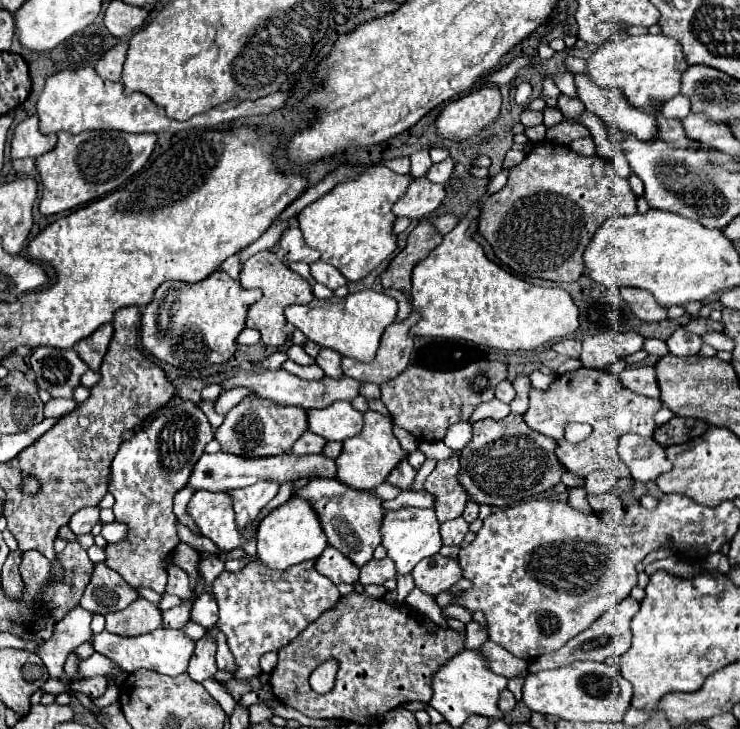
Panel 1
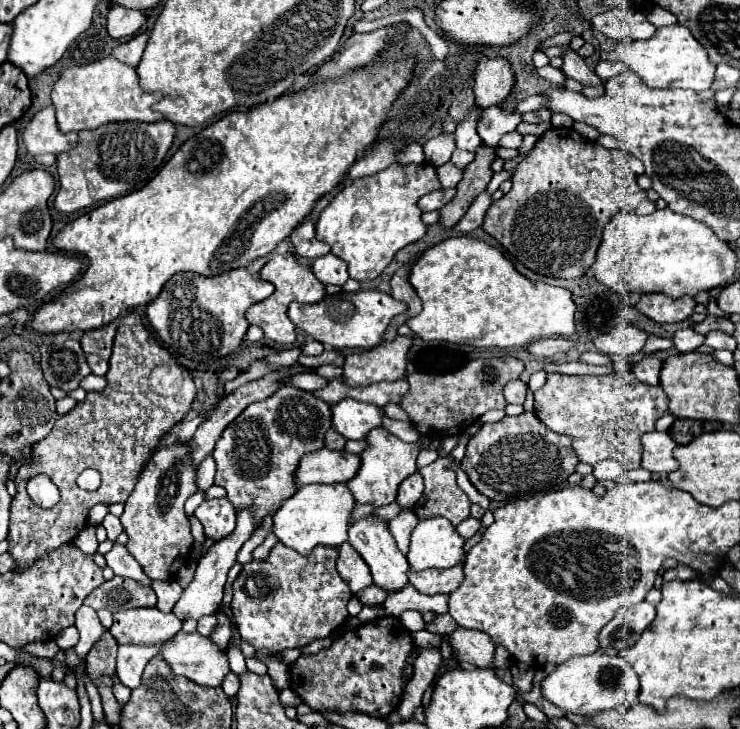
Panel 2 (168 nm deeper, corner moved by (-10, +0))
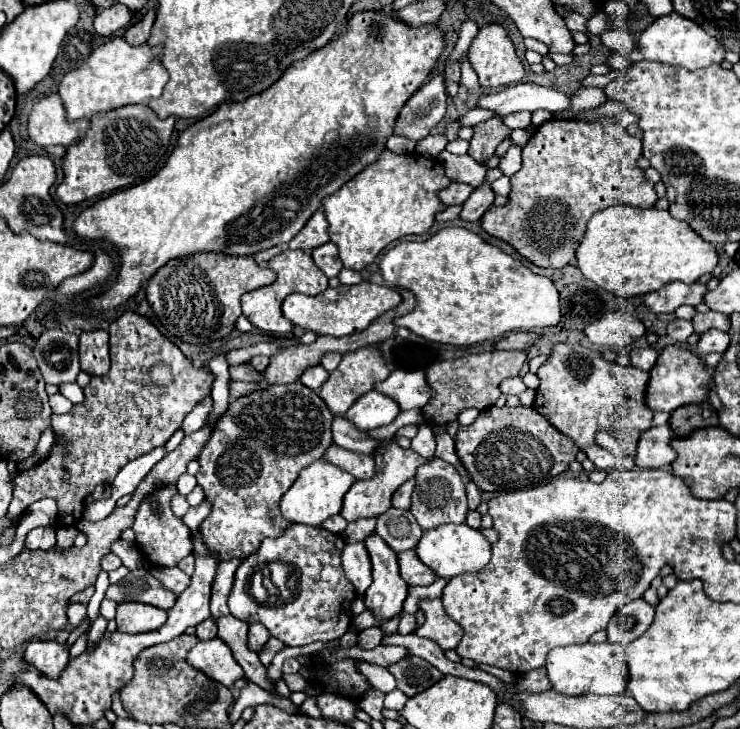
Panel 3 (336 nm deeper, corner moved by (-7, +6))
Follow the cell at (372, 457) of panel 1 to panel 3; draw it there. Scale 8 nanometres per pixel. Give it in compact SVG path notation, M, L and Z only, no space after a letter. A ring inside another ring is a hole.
M390 443L388 447L380 449L376 455L374 455L374 461L376 461L376 475L372 479L366 479L366 481L356 481L350 491L346 493L344 497L344 505L342 505L342 511L340 515L346 519L346 521L356 521L356 519L362 519L362 517L378 517L382 515L384 511L388 511L392 507L390 499L392 499L392 493L408 479L412 479L416 475L416 469L420 465L426 463L424 457L420 457L416 451L412 449L402 449L398 447L396 443Z

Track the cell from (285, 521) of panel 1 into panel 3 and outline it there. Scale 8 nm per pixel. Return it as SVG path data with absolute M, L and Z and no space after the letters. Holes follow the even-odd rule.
M318 459L312 465L304 467L304 471L300 471L298 479L294 481L294 485L288 489L288 493L282 497L280 501L280 509L282 515L292 521L292 523L304 523L304 525L312 525L318 527L322 521L326 521L332 515L338 515L342 509L342 499L348 493L348 489L352 487L356 479L346 473L344 469L332 465L326 459Z

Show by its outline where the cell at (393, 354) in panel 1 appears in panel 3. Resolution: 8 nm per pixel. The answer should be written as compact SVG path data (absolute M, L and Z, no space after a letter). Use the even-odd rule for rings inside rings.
M364 347L364 349L356 349L352 353L346 353L340 361L340 365L336 367L336 371L328 373L326 383L320 389L320 397L326 401L328 409L332 415L346 415L346 411L352 407L352 403L362 397L364 393L368 393L370 389L374 389L376 383L384 381L390 375L382 355L378 349L374 347Z

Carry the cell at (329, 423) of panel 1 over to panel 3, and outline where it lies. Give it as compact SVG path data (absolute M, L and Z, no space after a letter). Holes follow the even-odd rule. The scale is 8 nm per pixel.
M372 389L348 409L346 419L350 419L362 431L372 431L376 427L392 423L398 417L398 413L400 407L394 399Z

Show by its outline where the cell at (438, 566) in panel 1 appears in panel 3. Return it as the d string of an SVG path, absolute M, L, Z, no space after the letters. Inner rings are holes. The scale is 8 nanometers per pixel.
M402 551L402 553L396 553L398 557L398 567L400 567L400 577L410 585L430 585L436 575L432 569L428 569L418 557L416 557L416 551Z

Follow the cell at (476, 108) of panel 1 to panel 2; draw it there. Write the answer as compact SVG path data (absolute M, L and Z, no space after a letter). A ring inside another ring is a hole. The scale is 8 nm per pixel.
M481 59L475 71L475 107L487 109L505 101L509 91L515 85L513 69L507 59Z

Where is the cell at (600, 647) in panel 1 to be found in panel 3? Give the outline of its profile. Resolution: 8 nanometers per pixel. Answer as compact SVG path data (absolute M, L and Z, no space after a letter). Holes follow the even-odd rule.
M634 599L622 605L608 623L608 641L626 647L638 639L654 619L654 607L644 599Z

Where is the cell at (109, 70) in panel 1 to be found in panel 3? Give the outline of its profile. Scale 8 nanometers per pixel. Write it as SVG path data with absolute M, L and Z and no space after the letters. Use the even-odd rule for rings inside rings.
M150 9L150 11L144 15L144 19L140 19L138 23L134 23L134 25L130 25L130 27L126 29L126 33L124 33L126 41L128 41L130 45L142 45L142 43L146 43L148 37L150 37L150 29L152 29L152 25L154 25L154 19L156 19L156 9Z

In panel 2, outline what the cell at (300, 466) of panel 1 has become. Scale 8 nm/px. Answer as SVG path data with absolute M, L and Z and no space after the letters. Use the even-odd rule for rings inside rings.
M319 449L303 455L295 471L295 485L303 487L311 483L323 483L323 485L347 483L351 475L357 473L357 469L359 469L359 455L347 451Z

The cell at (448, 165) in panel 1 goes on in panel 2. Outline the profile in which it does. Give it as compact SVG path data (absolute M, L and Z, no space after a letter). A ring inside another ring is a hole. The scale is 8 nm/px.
M455 151L453 157L451 157L451 163L457 167L457 169L465 169L471 161L475 159L475 153L469 153L469 151Z

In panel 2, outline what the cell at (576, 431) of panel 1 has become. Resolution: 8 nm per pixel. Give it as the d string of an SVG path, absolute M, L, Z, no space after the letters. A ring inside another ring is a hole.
M521 413L519 417L505 417L497 423L485 423L467 443L461 469L469 475L475 489L491 501L515 501L519 495L547 493L549 489L567 481L575 473L575 451L571 437L547 429L535 413Z

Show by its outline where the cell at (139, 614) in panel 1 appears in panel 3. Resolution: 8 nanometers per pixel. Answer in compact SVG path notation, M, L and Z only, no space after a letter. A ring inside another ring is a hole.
M120 603L116 623L122 633L148 633L166 623L166 611L146 603Z

